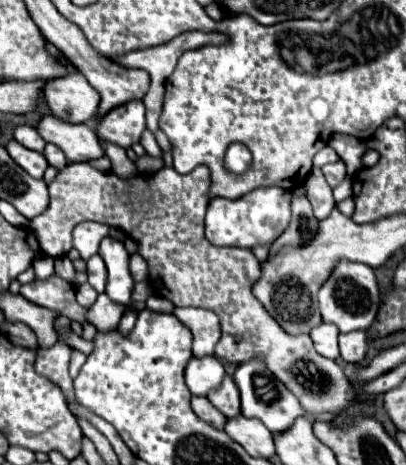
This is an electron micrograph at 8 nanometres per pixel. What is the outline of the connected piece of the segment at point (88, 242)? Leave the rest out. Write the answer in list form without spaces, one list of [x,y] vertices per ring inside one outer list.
[[[86,221],[86,223],[80,223],[74,227],[74,233],[72,233],[72,245],[74,249],[78,249],[80,257],[86,261],[88,257],[92,257],[94,253],[98,253],[98,245],[102,241],[102,237],[106,237],[110,231],[108,225],[102,225],[102,223],[92,223],[92,221]]]

